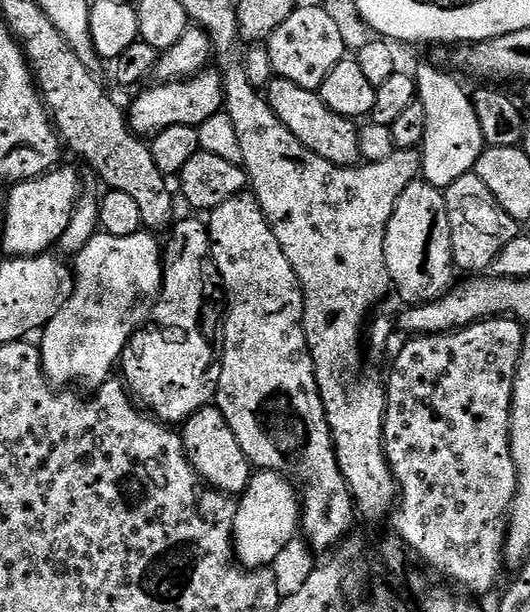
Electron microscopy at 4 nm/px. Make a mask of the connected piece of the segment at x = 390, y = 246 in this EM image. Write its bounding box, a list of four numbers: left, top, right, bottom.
[385,178,455,305]

